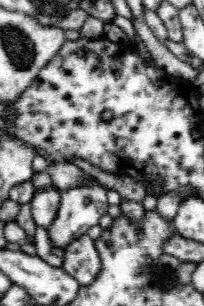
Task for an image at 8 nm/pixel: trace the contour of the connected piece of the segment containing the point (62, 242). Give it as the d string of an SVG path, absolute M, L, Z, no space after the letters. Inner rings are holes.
M84 184L61 192L59 209L49 226L52 249L65 249L73 240L96 224L110 204L103 186Z

